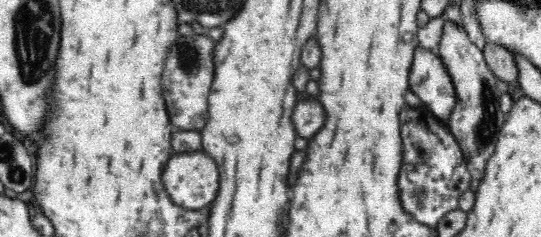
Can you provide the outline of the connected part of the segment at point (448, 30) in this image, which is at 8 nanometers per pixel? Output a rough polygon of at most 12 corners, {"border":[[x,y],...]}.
{"border":[[462,24],[436,54],[456,90],[445,122],[480,180],[505,114],[497,78]]}

